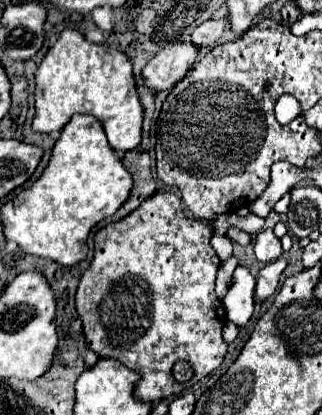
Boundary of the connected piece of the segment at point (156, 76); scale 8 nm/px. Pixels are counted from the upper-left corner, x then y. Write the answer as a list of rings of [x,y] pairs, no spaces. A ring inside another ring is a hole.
[[[191,43],[169,45],[143,67],[143,81],[155,93],[167,91],[187,75],[195,59],[197,49]]]

